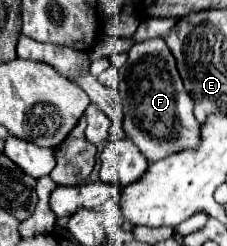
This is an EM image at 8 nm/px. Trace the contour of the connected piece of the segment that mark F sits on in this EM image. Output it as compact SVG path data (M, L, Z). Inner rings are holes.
M162 38L134 44L128 52L128 62L120 68L118 94L126 114L124 128L148 162L156 162L200 142L200 124L192 114L194 102L186 92L176 70L176 60Z

